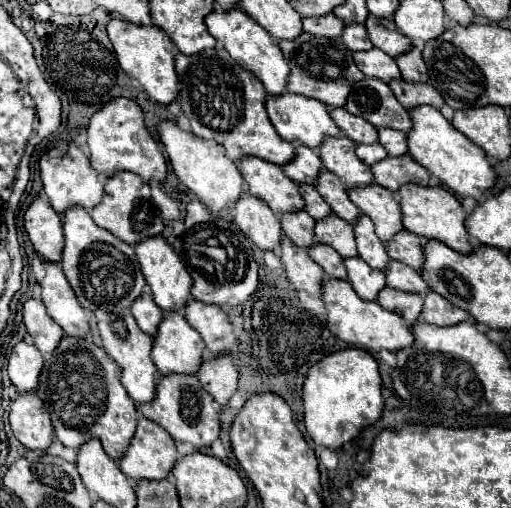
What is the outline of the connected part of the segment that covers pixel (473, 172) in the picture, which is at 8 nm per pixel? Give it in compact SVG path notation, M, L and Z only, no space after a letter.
M419 105L419 107L409 109L407 113L413 121L413 127L407 133L409 155L417 163L421 163L427 171L437 175L439 181L453 193L461 197L471 195L475 199L481 199L489 191L489 187L493 187L495 183L495 173L483 149L471 143L463 133L459 133L433 105Z

